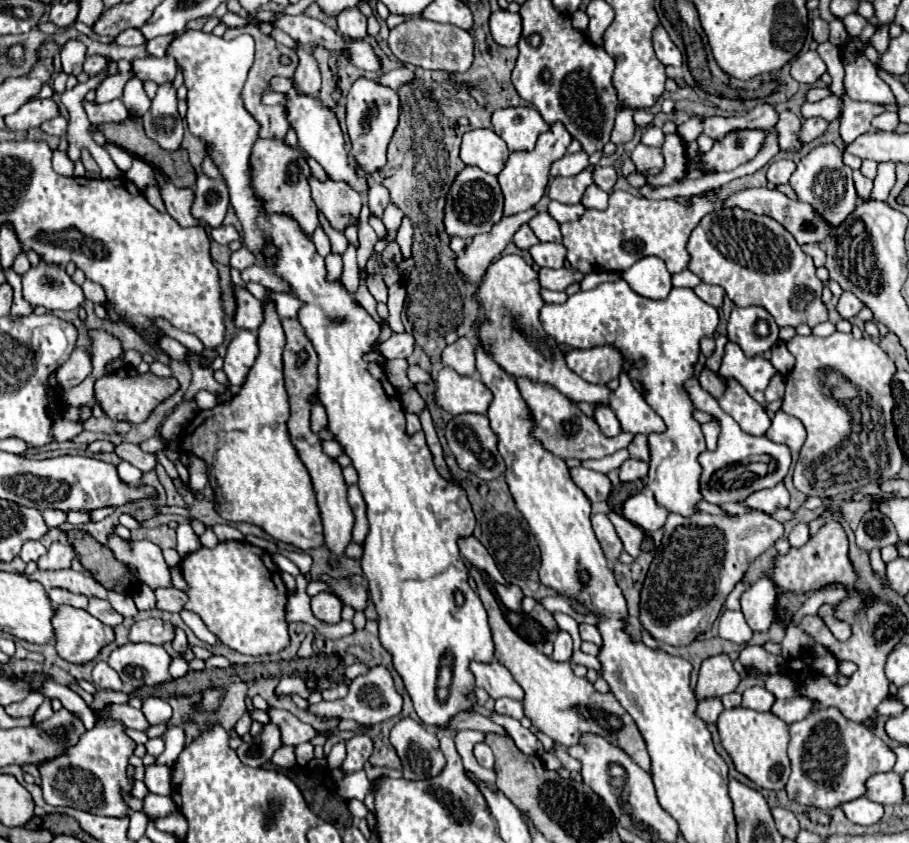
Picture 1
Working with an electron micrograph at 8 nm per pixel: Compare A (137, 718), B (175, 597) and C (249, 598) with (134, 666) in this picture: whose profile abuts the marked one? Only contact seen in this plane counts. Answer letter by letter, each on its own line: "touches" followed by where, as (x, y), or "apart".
A: apart
B: apart
C: apart

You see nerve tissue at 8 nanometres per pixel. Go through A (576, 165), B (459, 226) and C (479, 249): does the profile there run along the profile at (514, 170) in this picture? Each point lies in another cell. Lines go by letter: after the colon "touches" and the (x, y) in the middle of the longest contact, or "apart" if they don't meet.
A: touches (553, 162)
B: touches (502, 194)
C: touches (518, 212)

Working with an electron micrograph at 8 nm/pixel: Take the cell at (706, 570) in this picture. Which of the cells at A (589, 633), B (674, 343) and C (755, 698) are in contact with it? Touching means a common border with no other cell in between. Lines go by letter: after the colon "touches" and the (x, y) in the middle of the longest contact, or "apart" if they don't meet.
A: apart
B: touches (681, 514)
C: apart

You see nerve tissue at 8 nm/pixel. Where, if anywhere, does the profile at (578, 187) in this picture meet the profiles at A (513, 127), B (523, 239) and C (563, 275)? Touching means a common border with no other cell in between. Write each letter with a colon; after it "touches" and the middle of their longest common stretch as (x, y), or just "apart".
A: apart
B: apart
C: apart

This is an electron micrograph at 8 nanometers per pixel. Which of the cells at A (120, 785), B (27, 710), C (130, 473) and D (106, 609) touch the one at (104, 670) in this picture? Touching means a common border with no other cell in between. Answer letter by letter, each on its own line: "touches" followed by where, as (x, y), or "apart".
A: touches (112, 689)
B: apart
C: apart
D: apart

